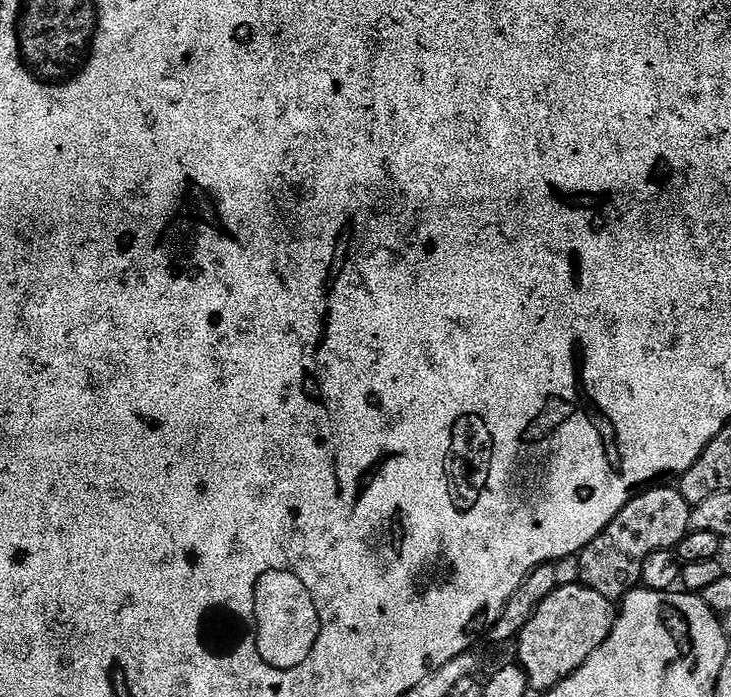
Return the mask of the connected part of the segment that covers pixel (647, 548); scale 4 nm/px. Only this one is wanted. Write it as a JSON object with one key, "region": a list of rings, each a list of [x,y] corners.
{"region":[[[660,486],[649,487],[633,496],[632,501],[613,518],[610,526],[606,526],[606,530],[602,530],[602,534],[598,534],[598,538],[594,538],[594,542],[590,542],[578,553],[578,561],[580,560],[579,583],[584,584],[590,590],[598,590],[598,594],[602,594],[602,598],[613,602],[623,600],[633,588],[640,584],[642,562],[646,562],[646,558],[650,558],[650,554],[654,554],[658,550],[675,549],[676,545],[680,544],[682,538],[687,536],[690,531],[693,505],[688,504],[686,498],[682,498],[679,487],[656,487]]]}

